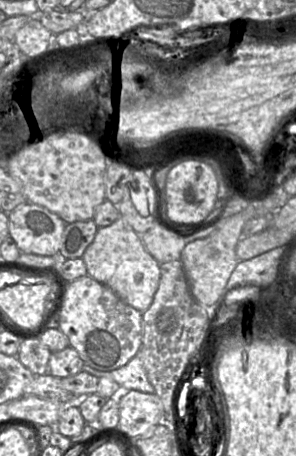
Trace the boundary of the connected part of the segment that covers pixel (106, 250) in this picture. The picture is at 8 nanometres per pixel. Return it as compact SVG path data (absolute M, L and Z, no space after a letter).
M121 217L107 227L98 228L94 240L83 256L87 275L111 289L122 301L143 313L151 306L160 282L160 264L145 249L141 236L137 234Z

